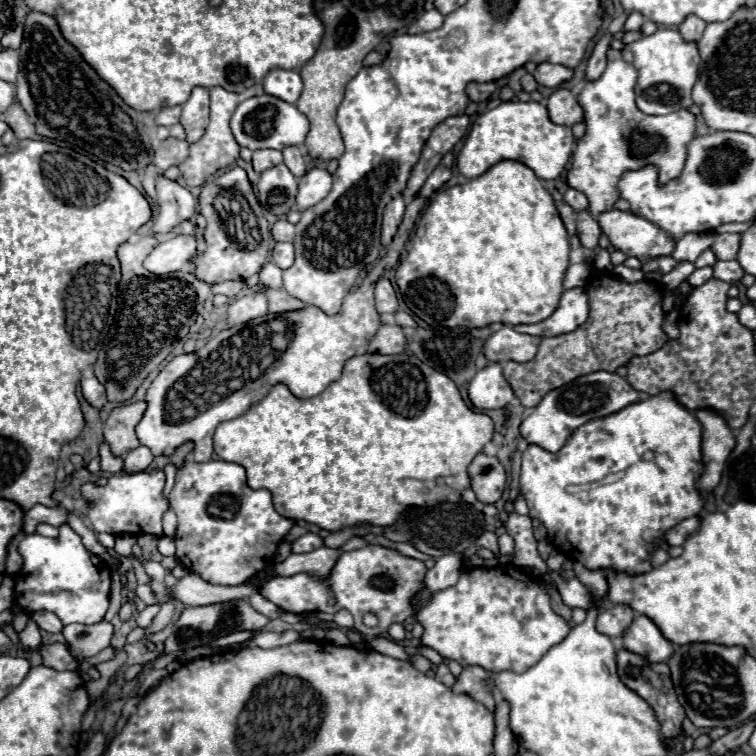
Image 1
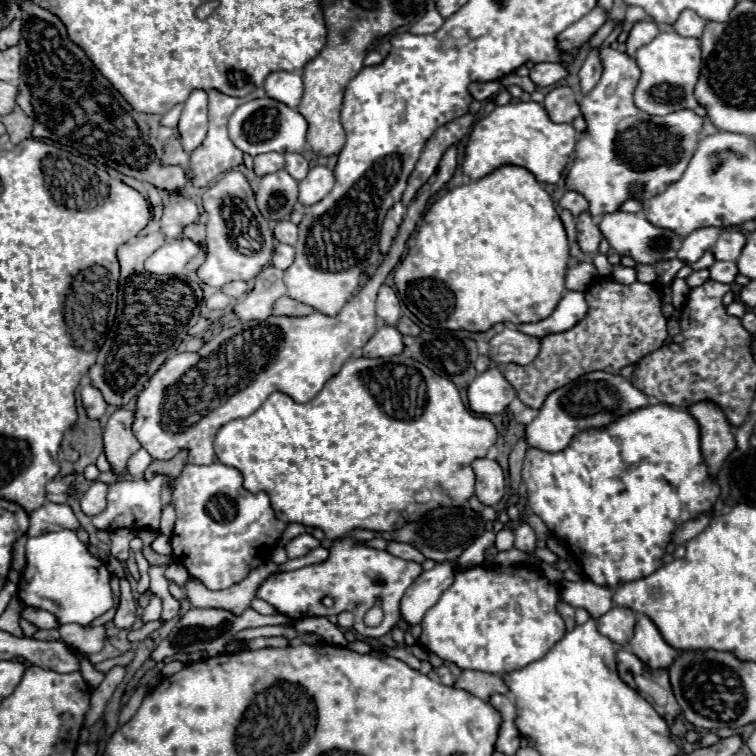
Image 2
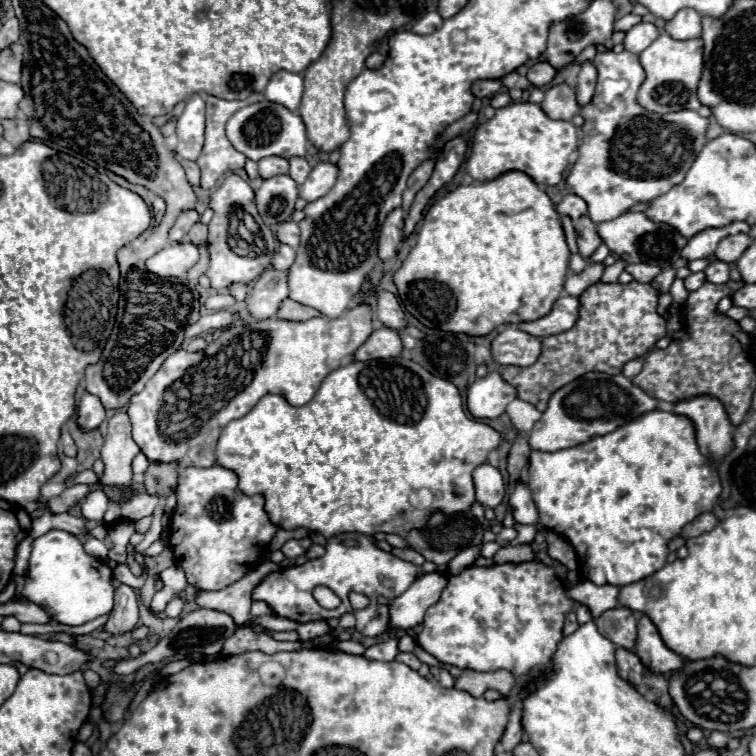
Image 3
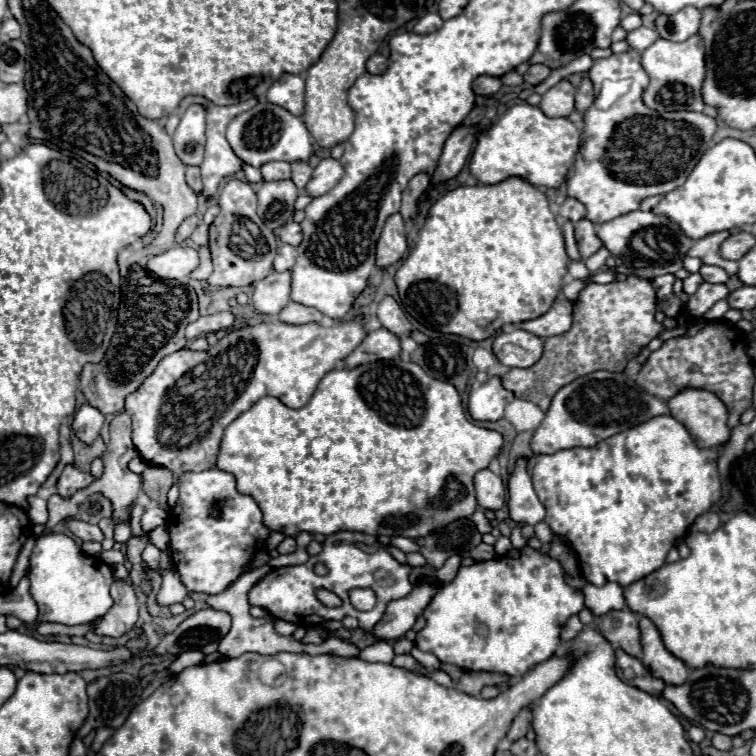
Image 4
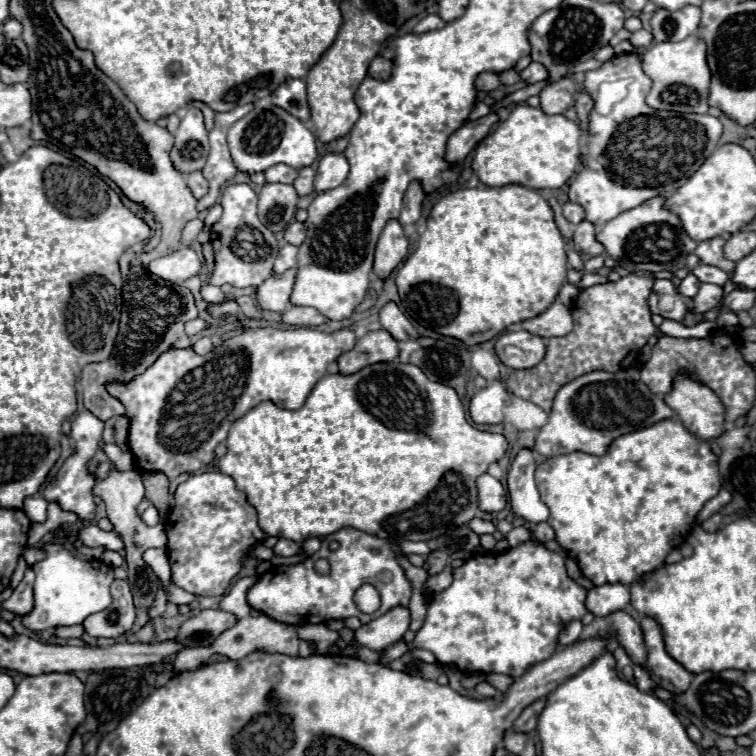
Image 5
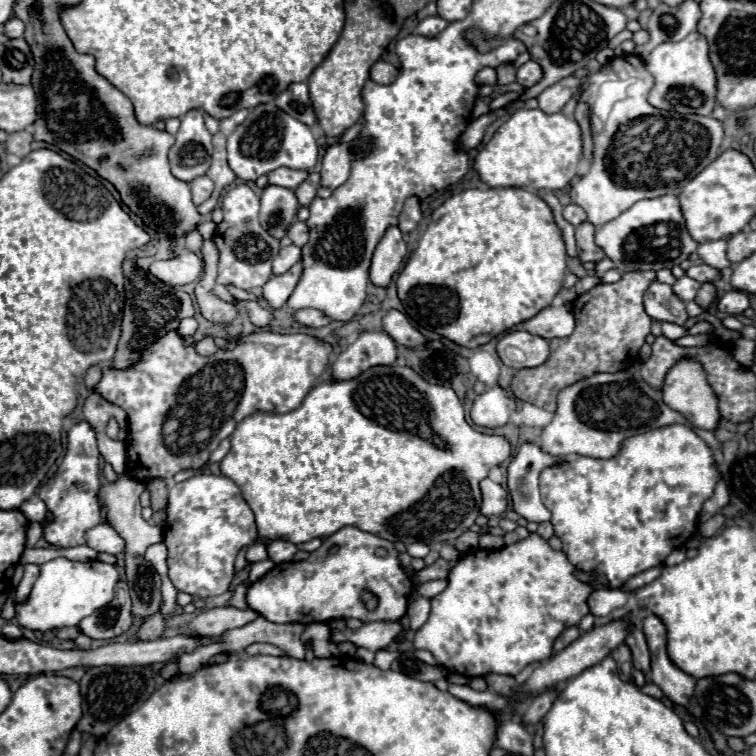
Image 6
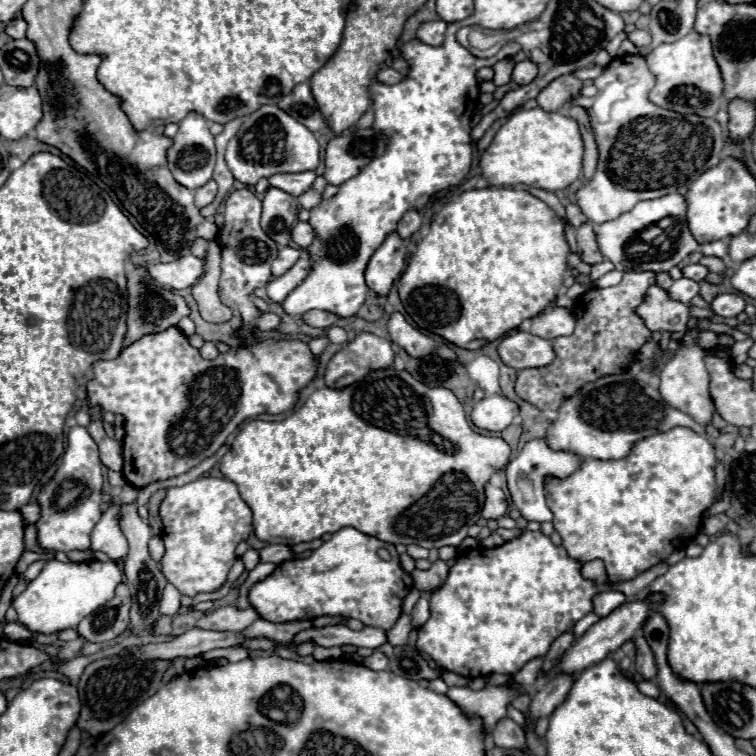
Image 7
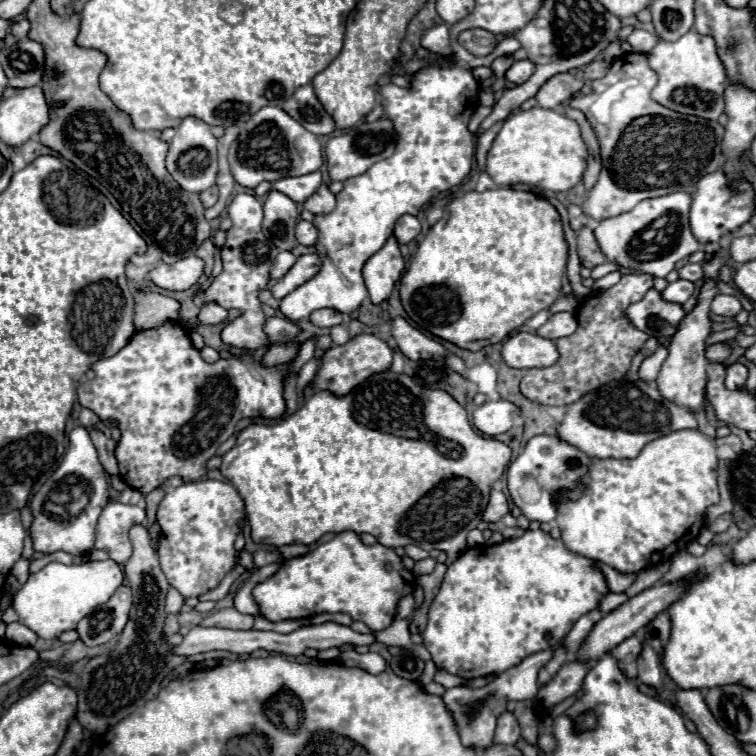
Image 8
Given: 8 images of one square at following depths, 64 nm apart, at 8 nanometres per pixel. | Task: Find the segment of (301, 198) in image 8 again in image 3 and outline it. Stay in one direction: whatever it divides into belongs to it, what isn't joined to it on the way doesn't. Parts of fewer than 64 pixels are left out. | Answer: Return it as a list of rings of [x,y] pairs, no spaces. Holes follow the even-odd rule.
[[[268,156],[268,158],[258,162],[258,172],[260,172],[262,178],[272,178],[272,176],[288,174],[288,160],[276,158],[276,156]]]

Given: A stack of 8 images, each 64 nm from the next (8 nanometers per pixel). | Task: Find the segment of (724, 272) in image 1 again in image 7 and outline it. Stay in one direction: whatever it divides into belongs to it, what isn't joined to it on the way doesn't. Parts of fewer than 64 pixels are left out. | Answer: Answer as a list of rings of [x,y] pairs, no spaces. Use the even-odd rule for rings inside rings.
[[[688,264],[688,266],[682,268],[682,274],[684,274],[684,278],[702,282],[706,278],[706,274],[708,274],[708,268],[702,266],[702,264]]]

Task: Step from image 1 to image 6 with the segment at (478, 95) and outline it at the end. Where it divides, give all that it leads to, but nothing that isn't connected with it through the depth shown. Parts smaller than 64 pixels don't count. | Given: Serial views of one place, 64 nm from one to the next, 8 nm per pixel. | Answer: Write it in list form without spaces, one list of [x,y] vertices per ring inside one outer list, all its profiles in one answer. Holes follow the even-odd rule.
[[[482,68],[476,74],[476,84],[478,86],[482,86],[482,84],[496,84],[496,70],[494,68]]]

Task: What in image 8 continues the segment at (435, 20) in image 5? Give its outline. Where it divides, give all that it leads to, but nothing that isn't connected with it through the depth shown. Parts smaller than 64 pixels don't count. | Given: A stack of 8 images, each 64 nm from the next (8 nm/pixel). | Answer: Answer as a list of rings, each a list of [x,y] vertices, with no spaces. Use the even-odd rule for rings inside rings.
[[[440,24],[430,28],[424,36],[422,36],[422,48],[426,48],[432,54],[438,56],[452,56],[450,50],[450,36],[448,36],[448,26]]]

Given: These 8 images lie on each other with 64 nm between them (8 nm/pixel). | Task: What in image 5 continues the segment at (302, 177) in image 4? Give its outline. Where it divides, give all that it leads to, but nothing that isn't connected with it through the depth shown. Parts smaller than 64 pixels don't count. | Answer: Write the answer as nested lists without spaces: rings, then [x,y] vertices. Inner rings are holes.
[[[302,168],[300,170],[300,176],[296,178],[296,184],[294,184],[300,198],[306,198],[314,192],[314,176],[316,176],[316,172],[312,168]]]

